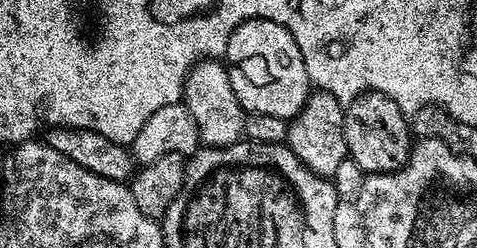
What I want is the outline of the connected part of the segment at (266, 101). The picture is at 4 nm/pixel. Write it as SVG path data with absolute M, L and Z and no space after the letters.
M252 18L239 23L227 40L223 61L229 71L231 88L235 88L235 96L246 115L266 114L292 120L310 96L311 83L307 76L307 68L303 64L303 52L299 52L299 44L295 44L295 36L291 36L291 32L283 28L283 24L275 24L275 20Z

